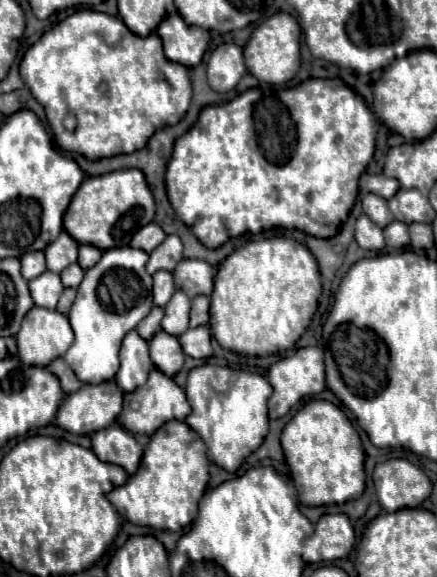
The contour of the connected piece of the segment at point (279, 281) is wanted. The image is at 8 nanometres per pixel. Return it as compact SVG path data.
M273 237L263 241L251 241L245 247L231 253L217 271L215 289L211 295L211 333L217 343L229 351L241 355L265 357L291 349L311 323L317 311L317 299L321 295L321 275L311 251L289 237Z

